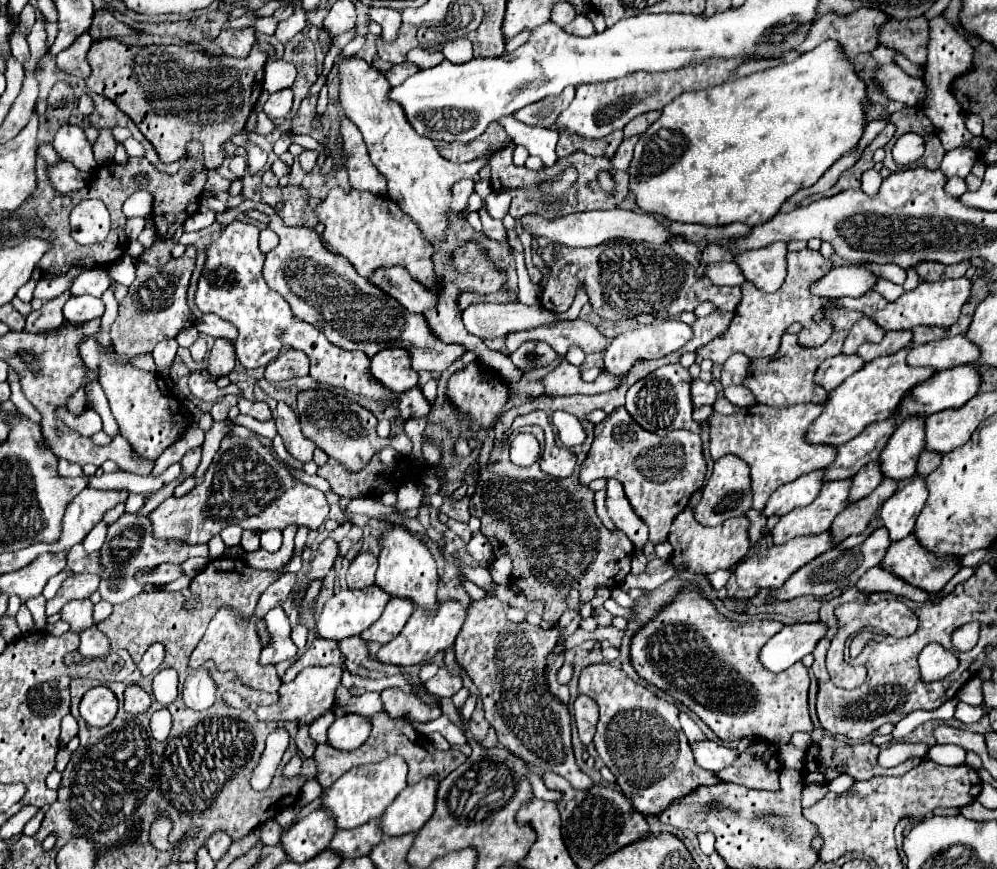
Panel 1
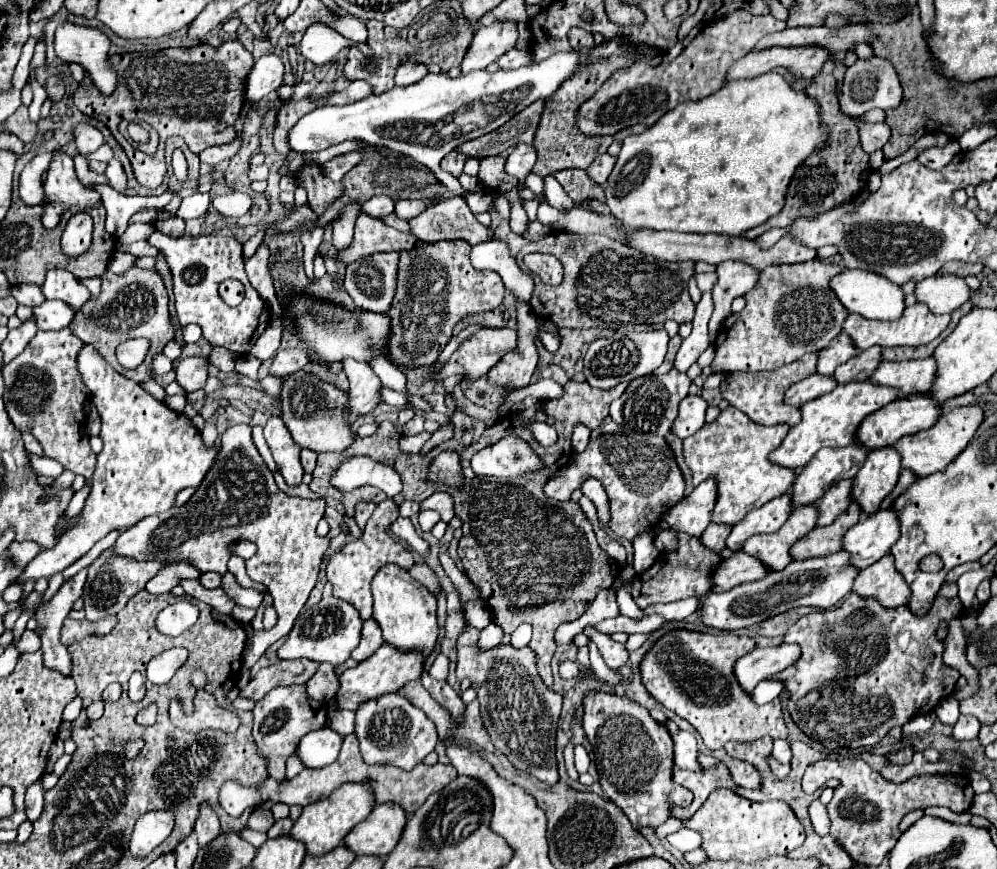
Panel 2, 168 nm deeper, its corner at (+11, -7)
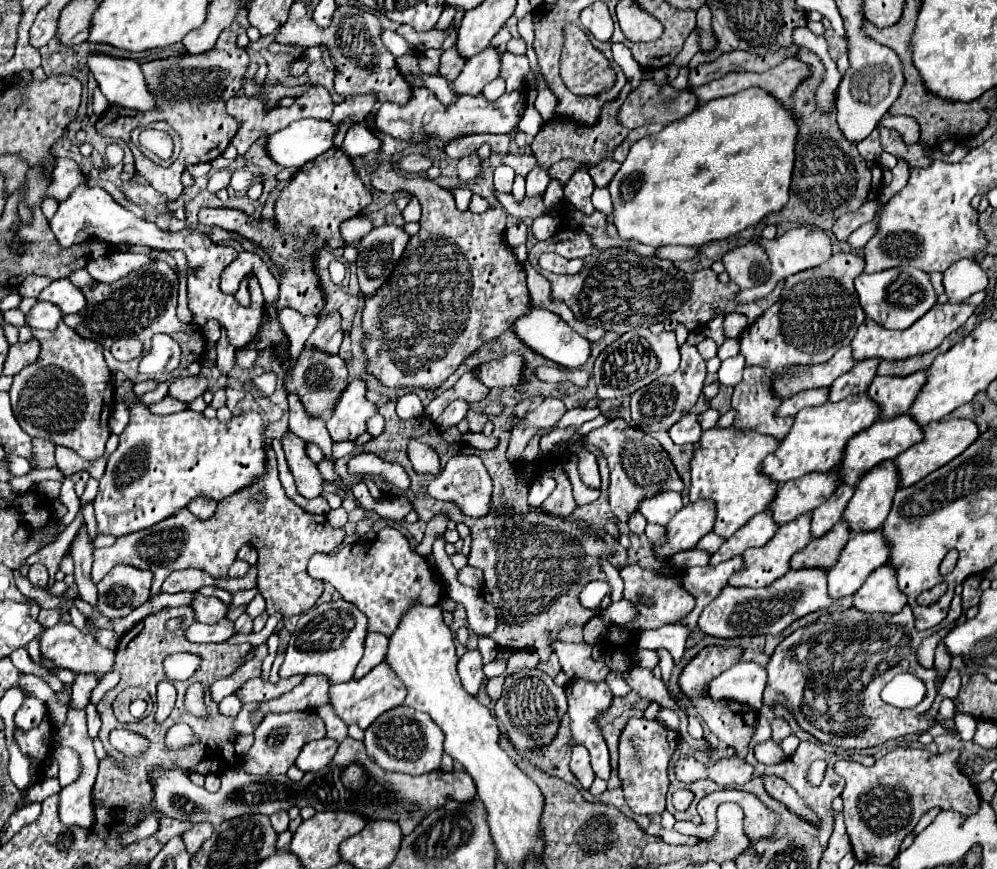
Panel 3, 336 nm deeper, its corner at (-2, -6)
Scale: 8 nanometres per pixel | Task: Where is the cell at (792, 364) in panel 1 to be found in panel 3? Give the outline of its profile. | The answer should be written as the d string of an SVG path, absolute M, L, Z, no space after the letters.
M745 367L743 379L735 385L735 391L733 391L733 397L731 397L731 407L735 411L733 427L735 429L751 429L751 431L757 431L757 433L763 433L763 435L771 435L777 441L781 441L783 437L787 437L787 433L789 433L791 425L793 425L793 419L791 417L779 419L779 417L773 415L775 409L779 407L779 403L781 403L781 399L777 399L775 393L771 391L769 377L763 373L763 369Z

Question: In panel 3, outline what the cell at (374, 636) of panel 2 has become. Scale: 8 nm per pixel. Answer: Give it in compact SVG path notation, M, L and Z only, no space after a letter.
M367 633L367 637L365 637L365 655L359 661L353 679L365 677L375 665L379 665L385 659L387 645L389 645L389 639L385 635L381 635L381 633Z

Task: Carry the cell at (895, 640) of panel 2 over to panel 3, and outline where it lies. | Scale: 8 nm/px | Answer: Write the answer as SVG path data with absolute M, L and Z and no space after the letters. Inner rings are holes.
M957 595L951 601L947 617L937 627L925 631L917 631L913 625L913 613L911 607L905 605L901 613L887 615L887 613L863 613L857 609L847 611L835 611L821 615L815 623L797 629L793 635L785 637L773 655L769 657L769 663L765 665L767 671L767 687L763 695L765 705L783 705L787 711L795 717L797 725L811 733L817 741L835 745L841 749L865 749L885 743L887 739L897 739L911 733L911 719L917 719L925 715L931 709L931 703L935 699L935 669L923 669L917 663L917 647L921 641L935 631L940 631L957 619ZM899 673L913 673L927 685L925 699L913 707L913 709L897 709L879 699L881 689Z

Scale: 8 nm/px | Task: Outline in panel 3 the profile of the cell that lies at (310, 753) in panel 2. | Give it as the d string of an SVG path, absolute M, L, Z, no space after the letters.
M327 737L319 739L319 741L311 741L311 743L307 743L307 745L301 749L295 765L297 765L303 773L315 773L315 771L323 769L323 767L327 765L327 761L333 759L337 747L339 747L339 743L335 743L335 741L327 739Z

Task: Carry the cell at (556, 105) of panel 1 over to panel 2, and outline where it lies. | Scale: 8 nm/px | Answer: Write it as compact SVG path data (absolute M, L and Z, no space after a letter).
M536 100L526 110L516 114L514 118L510 118L504 126L462 144L458 150L464 154L470 154L474 158L486 158L486 156L496 156L522 142L532 144L534 134L538 130L540 116L544 112L544 106L546 106L544 100Z

